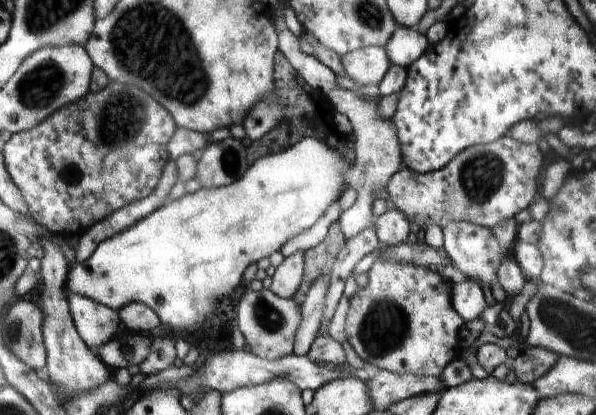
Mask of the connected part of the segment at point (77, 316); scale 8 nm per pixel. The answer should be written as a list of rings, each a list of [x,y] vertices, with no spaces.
[[[70,293],[68,297],[74,327],[88,349],[98,353],[102,347],[108,347],[122,323],[120,313],[102,303],[96,303],[94,299],[88,299],[86,295]]]

